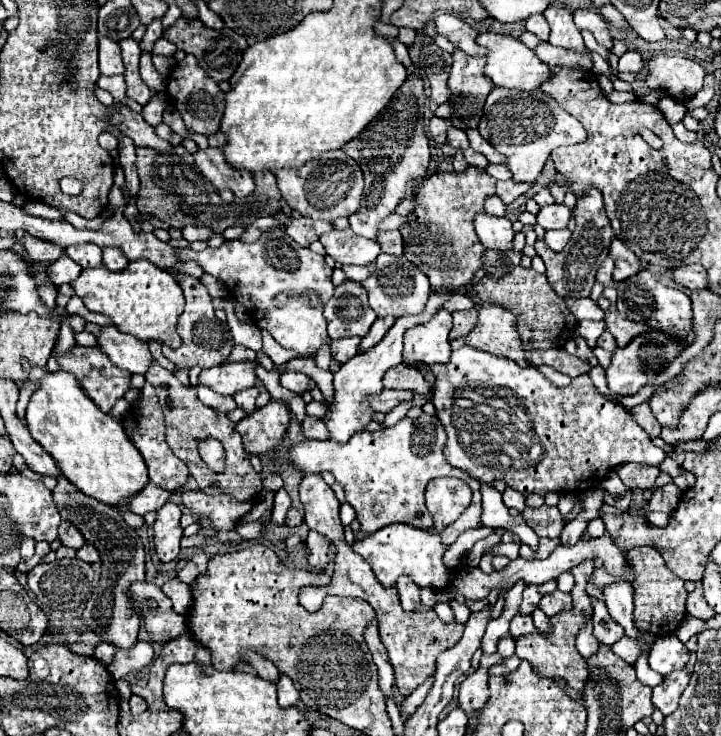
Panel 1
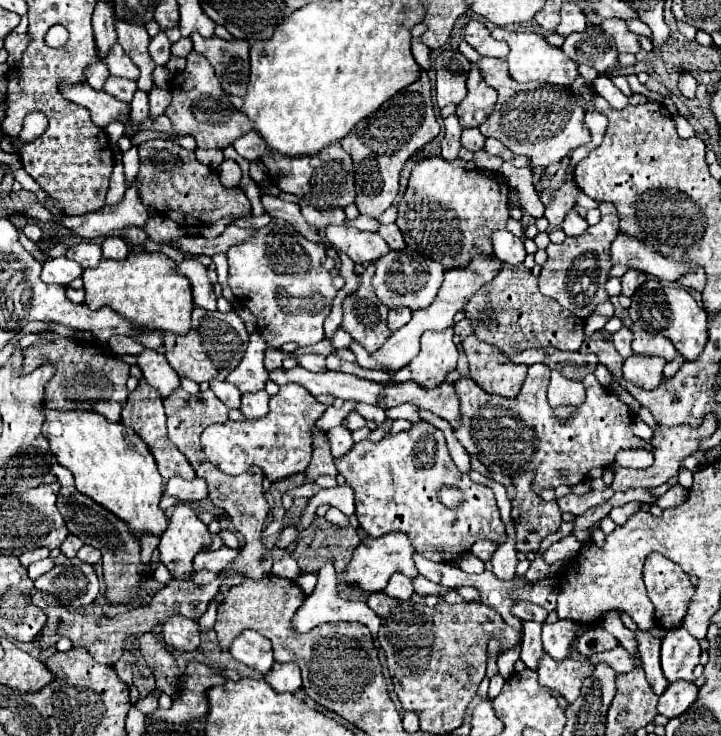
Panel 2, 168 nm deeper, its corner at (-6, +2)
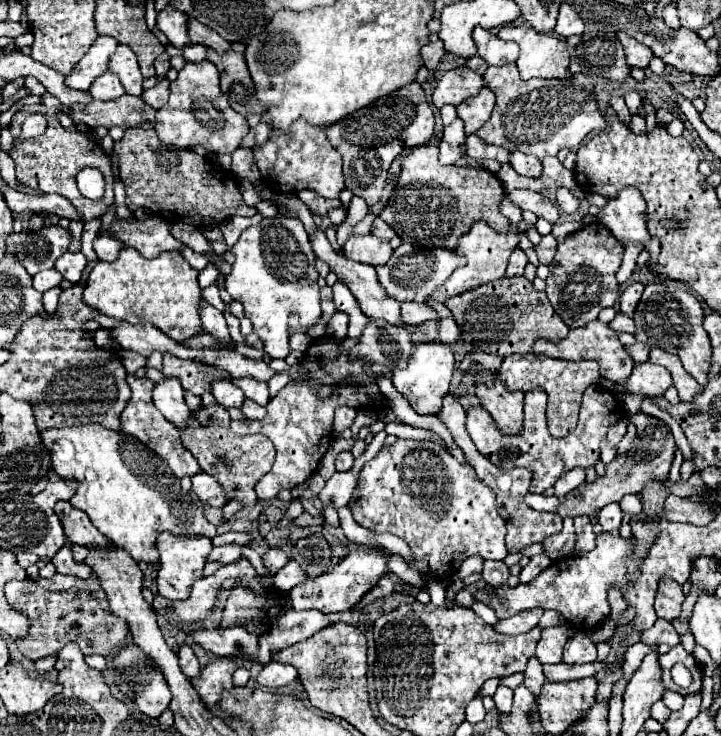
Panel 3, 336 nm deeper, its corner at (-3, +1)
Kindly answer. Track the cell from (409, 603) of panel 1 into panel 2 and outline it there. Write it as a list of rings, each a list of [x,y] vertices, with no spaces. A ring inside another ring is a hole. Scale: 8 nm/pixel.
[[[394,573],[384,589],[384,593],[388,597],[396,597],[400,601],[408,601],[414,595],[414,587],[412,587],[412,579],[404,577],[402,573]]]

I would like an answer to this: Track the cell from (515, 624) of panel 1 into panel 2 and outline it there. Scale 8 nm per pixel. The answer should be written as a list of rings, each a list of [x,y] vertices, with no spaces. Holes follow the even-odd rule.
[[[526,621],[524,623],[524,641],[522,641],[520,659],[532,671],[536,671],[536,661],[540,661],[540,657],[544,653],[542,641],[540,641],[540,629],[542,629],[540,623],[534,623],[534,621]]]

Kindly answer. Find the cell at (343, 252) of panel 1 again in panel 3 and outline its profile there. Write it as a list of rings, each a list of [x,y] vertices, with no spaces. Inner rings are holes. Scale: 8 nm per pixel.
[[[353,234],[353,236],[349,236],[349,240],[343,246],[343,254],[349,260],[365,262],[371,266],[379,266],[379,264],[389,262],[391,252],[393,252],[393,248],[387,242],[375,238],[373,234],[367,234],[367,236]]]

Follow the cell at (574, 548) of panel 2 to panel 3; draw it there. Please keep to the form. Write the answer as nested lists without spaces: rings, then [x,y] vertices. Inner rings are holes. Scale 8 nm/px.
[[[539,554],[539,556],[533,556],[531,558],[531,562],[521,570],[521,574],[519,574],[519,580],[521,580],[521,584],[527,584],[527,582],[531,582],[533,578],[537,578],[547,566],[551,566],[551,558],[547,556],[547,554]]]

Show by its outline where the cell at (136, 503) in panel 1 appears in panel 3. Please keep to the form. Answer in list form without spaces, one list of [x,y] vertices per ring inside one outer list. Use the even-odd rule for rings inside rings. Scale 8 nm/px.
[[[199,472],[191,478],[191,484],[193,484],[193,492],[195,496],[207,504],[207,506],[225,506],[227,498],[225,498],[225,492],[221,490],[221,486],[215,482],[215,478],[211,474],[205,474],[205,472]]]

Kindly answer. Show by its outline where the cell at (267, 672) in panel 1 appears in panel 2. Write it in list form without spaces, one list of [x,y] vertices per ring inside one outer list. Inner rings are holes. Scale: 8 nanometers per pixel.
[[[250,629],[240,633],[240,637],[236,637],[236,641],[232,641],[230,653],[236,661],[248,665],[250,669],[260,671],[262,675],[266,675],[274,665],[270,641]]]

